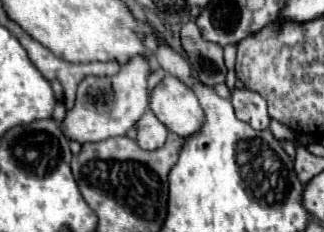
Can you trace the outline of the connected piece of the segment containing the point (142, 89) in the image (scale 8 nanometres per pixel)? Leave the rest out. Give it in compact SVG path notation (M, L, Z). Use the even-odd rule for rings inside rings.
M135 55L113 77L95 77L95 75L85 77L77 89L75 107L67 113L67 117L59 123L59 127L65 131L69 139L79 141L81 145L125 135L139 121L139 117L145 113L149 105L147 93L149 75L151 75L149 57Z

